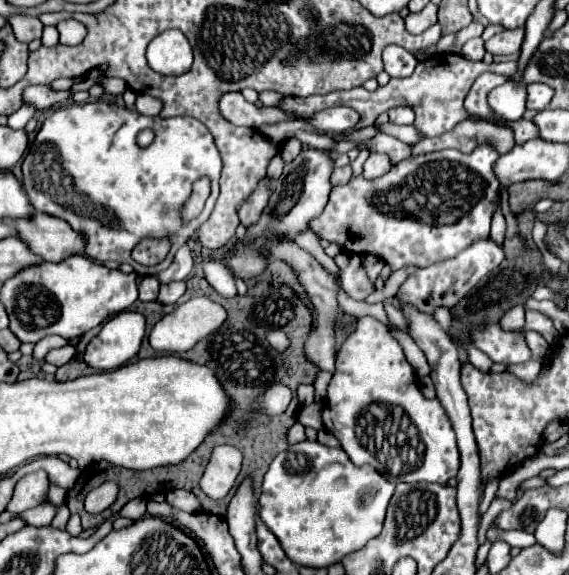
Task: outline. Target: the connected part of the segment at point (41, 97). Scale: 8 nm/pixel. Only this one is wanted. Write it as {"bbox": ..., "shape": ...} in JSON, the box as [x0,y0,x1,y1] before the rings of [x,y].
{"bbox":[23,85,71,109],"shape":[[[31,85],[23,91],[23,103],[33,103],[37,109],[45,109],[45,107],[53,107],[55,103],[61,101],[71,101],[71,93],[69,91],[53,91],[47,85]]]}

